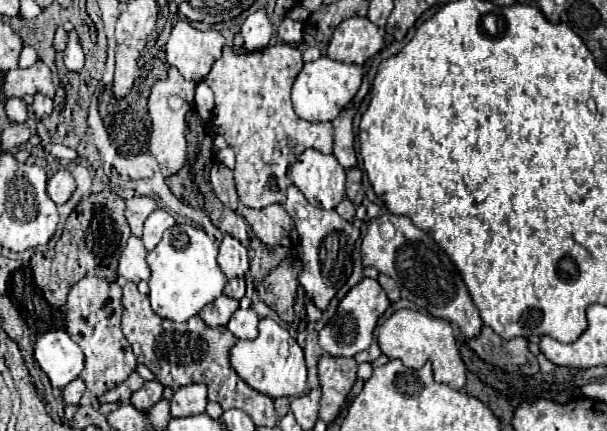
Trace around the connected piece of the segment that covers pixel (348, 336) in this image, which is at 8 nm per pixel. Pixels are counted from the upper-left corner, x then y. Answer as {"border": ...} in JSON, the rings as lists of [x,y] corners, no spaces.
{"border":[[[364,277],[344,295],[344,299],[336,307],[336,315],[320,329],[318,345],[334,357],[354,357],[358,351],[364,351],[370,347],[378,317],[388,309],[388,305],[390,301],[382,291],[380,283],[376,279]]]}

